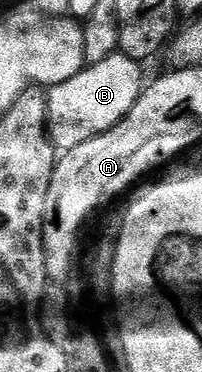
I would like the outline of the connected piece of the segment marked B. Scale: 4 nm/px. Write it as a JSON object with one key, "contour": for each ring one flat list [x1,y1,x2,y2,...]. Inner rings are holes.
{"contour":[[117,52,106,60,85,65,78,76,70,76,70,80,51,87,46,94,48,135,57,151,78,148,78,144,86,144,86,140,117,126,144,91,146,77,140,70,141,63]]}

